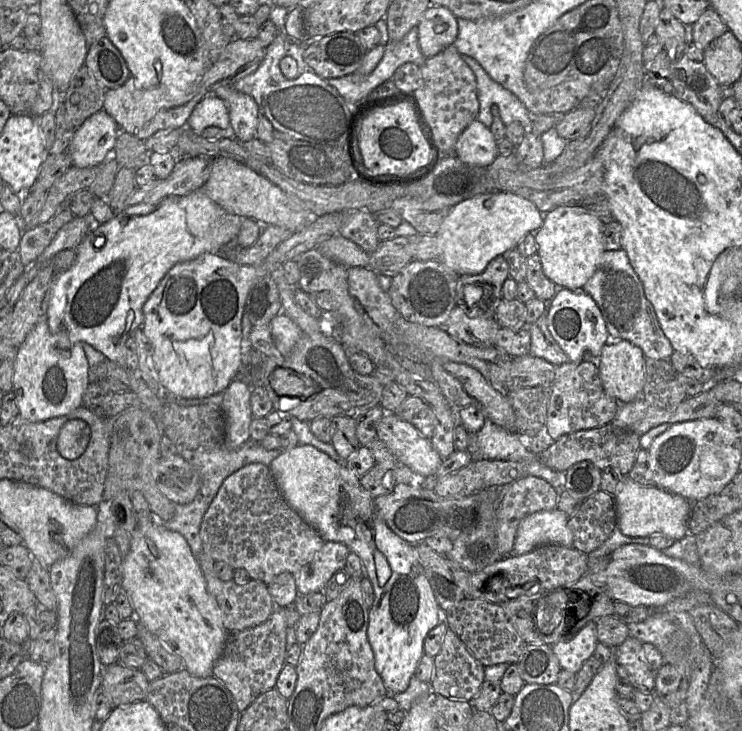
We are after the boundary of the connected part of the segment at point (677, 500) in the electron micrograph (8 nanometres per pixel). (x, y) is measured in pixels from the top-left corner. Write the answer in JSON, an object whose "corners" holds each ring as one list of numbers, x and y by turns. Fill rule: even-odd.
{"corners":[[624,475,618,484,615,495,617,526,629,537,650,537,663,534,680,540,688,533,690,503,680,495,658,486,644,486]]}

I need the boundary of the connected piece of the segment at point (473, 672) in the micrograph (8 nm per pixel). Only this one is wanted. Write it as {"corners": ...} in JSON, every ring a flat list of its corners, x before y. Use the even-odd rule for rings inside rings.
{"corners":[[448,628,441,649,434,657,434,672,430,682,432,692,452,700,471,701,485,681,484,669,485,666,470,653,459,636]]}

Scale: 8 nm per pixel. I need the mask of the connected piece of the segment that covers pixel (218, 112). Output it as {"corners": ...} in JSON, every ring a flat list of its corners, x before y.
{"corners":[[212,94,195,106,186,126,198,135,207,127,218,127,226,131,226,138,233,138,228,107,222,99]]}

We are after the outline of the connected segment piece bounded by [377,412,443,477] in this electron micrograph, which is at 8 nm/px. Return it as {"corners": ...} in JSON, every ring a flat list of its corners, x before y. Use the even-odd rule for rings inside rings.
{"corners":[[386,412,383,416,377,427,377,438,400,462,423,477,435,474,443,462,431,440,394,413]]}

